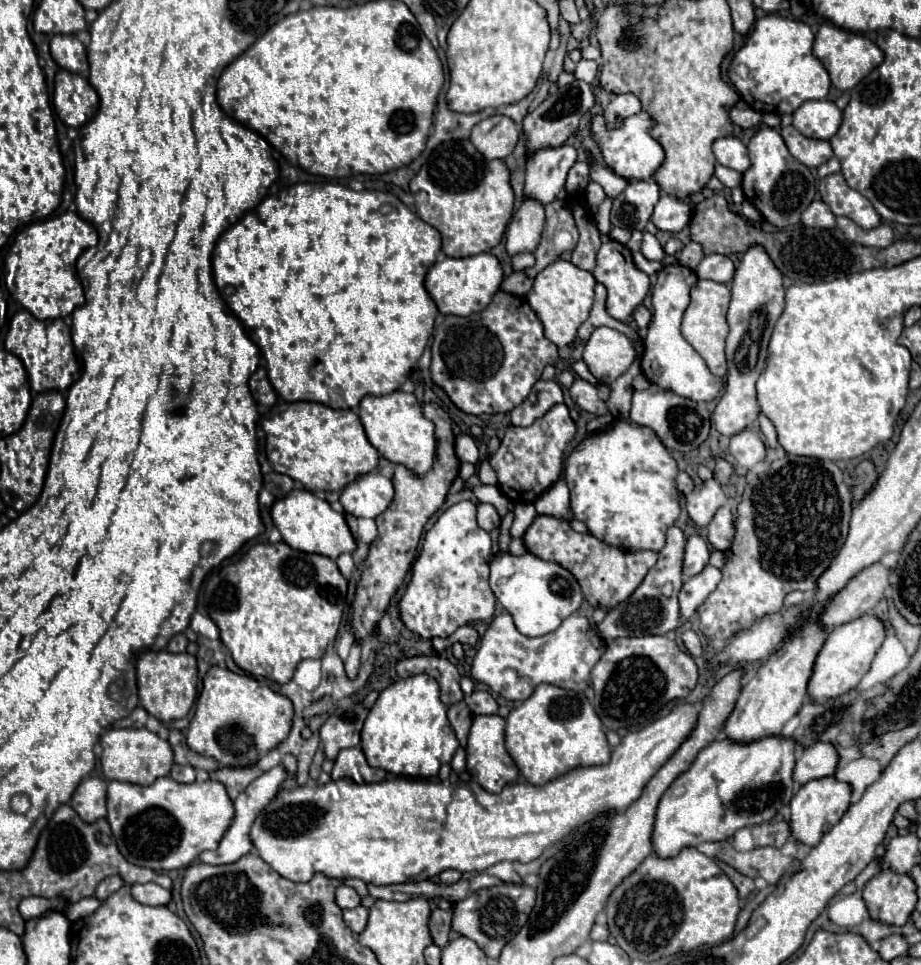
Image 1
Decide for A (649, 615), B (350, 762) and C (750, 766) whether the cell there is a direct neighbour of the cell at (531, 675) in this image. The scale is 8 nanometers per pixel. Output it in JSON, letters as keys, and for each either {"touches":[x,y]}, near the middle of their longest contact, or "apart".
{"A":{"touches":[599,636]},"B":"apart","C":"apart"}

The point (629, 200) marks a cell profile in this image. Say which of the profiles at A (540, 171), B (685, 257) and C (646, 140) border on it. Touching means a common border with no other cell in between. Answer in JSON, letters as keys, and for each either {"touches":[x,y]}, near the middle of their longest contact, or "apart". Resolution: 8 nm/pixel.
{"A":"apart","B":"apart","C":{"touches":[640,179]}}

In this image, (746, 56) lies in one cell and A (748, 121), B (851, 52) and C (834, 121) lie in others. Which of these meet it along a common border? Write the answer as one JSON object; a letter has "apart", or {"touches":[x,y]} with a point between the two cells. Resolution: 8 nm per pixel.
{"A":{"touches":[756,109]},"B":{"touches":[819,59]},"C":{"touches":[807,100]}}

